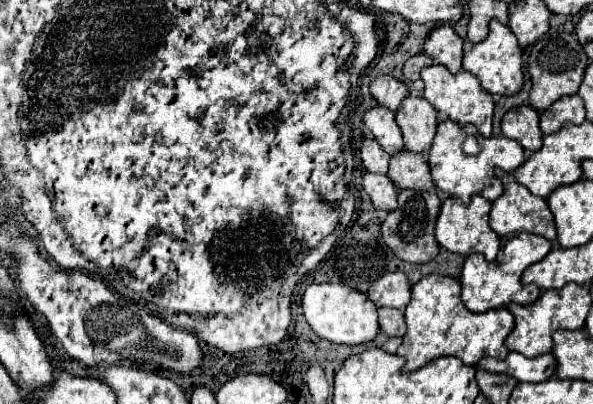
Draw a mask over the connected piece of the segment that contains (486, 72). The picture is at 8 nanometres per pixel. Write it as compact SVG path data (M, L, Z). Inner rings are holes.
M496 19L490 21L490 35L486 41L474 45L468 53L464 53L464 71L478 77L480 85L490 91L492 95L514 95L524 85L524 73L522 73L522 49L518 47L518 41L514 33L498 23Z

